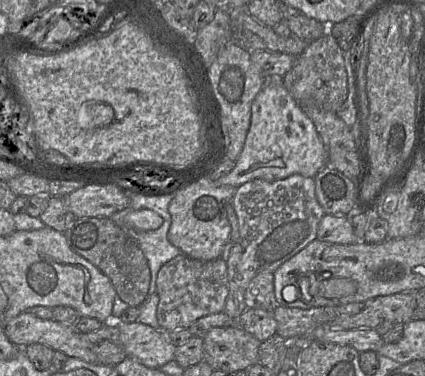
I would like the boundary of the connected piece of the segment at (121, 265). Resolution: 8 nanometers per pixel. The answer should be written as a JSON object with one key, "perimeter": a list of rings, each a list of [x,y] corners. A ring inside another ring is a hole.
{"perimeter":[[[110,217],[77,218],[64,236],[70,248],[85,258],[104,275],[116,290],[118,297],[129,307],[140,307],[148,296],[151,272],[144,253],[126,229]]]}

